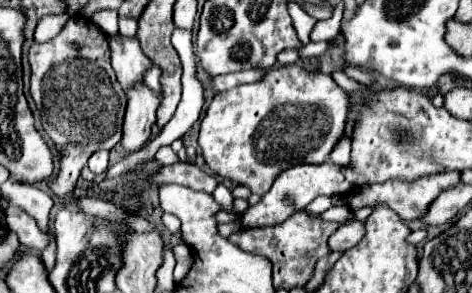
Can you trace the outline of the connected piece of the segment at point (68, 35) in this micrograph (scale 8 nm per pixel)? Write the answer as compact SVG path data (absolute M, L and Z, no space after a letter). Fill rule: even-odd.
M87 17L69 19L55 39L47 43L33 43L29 49L31 65L31 97L41 113L41 123L47 135L61 151L61 173L49 183L51 191L59 197L75 189L81 169L97 149L113 149L121 139L121 125L125 113L125 91L121 89L109 61L109 47L105 33ZM79 43L79 49L71 45ZM41 77L41 79L35 79Z

